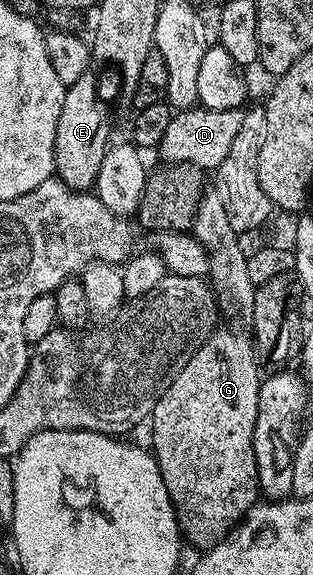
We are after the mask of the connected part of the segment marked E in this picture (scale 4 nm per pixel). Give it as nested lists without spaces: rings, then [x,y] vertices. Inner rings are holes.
[[[91,75],[81,77],[67,86],[65,103],[61,107],[61,119],[57,119],[57,139],[55,140],[54,176],[68,188],[76,191],[94,190],[95,180],[101,171],[111,137],[111,117],[107,105],[95,90]]]

